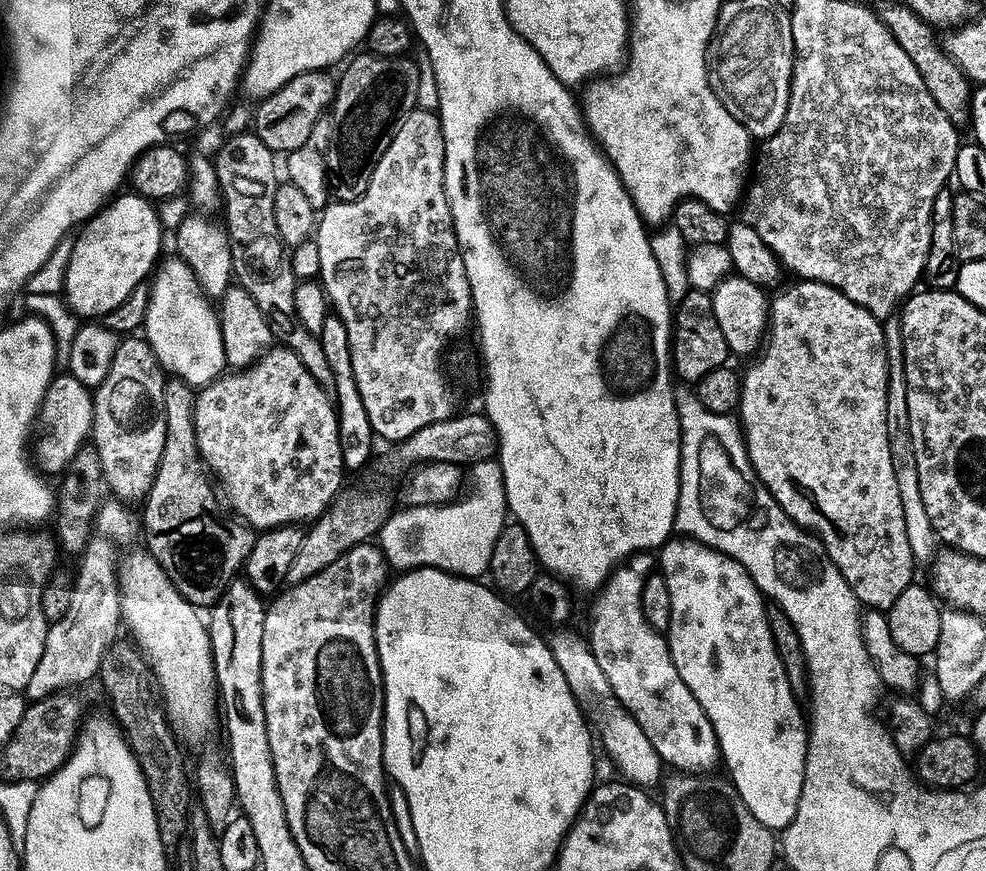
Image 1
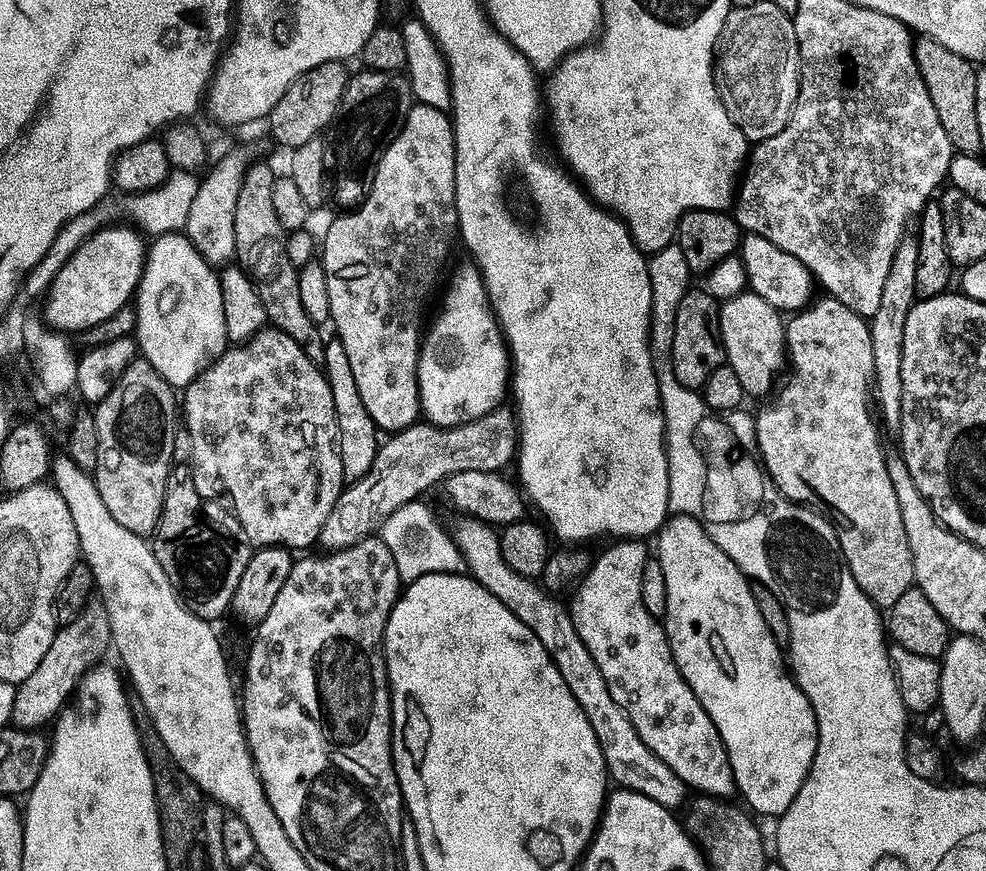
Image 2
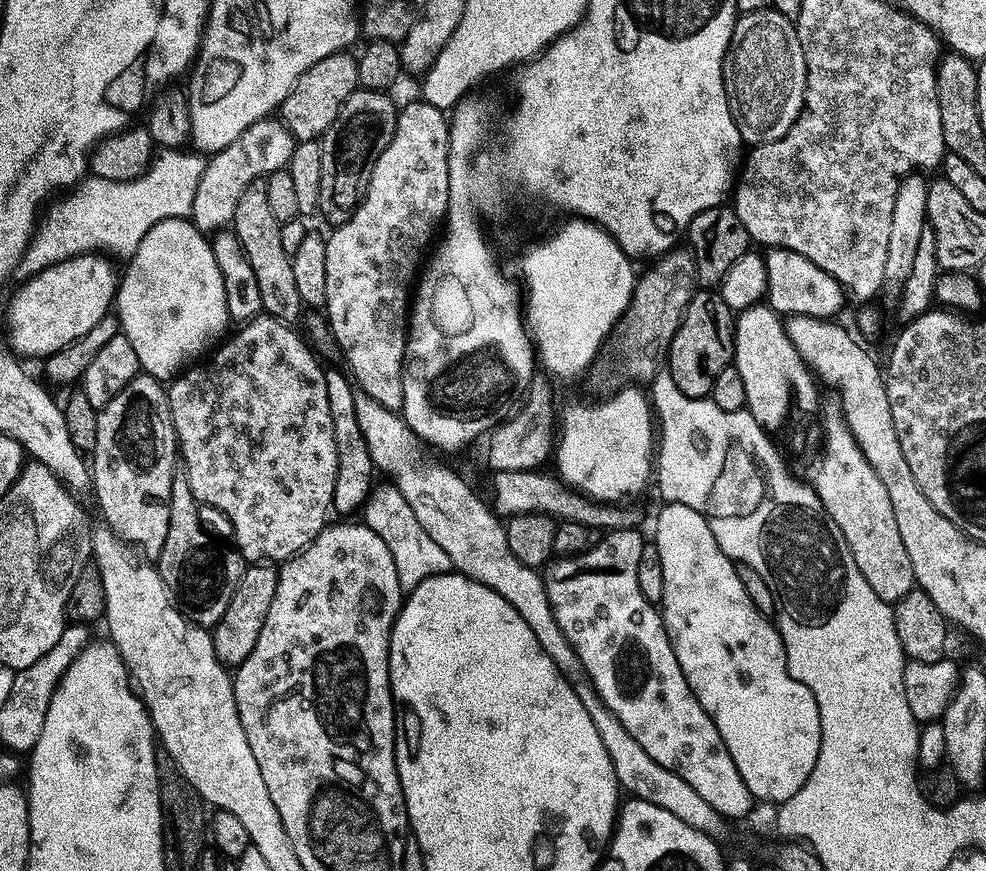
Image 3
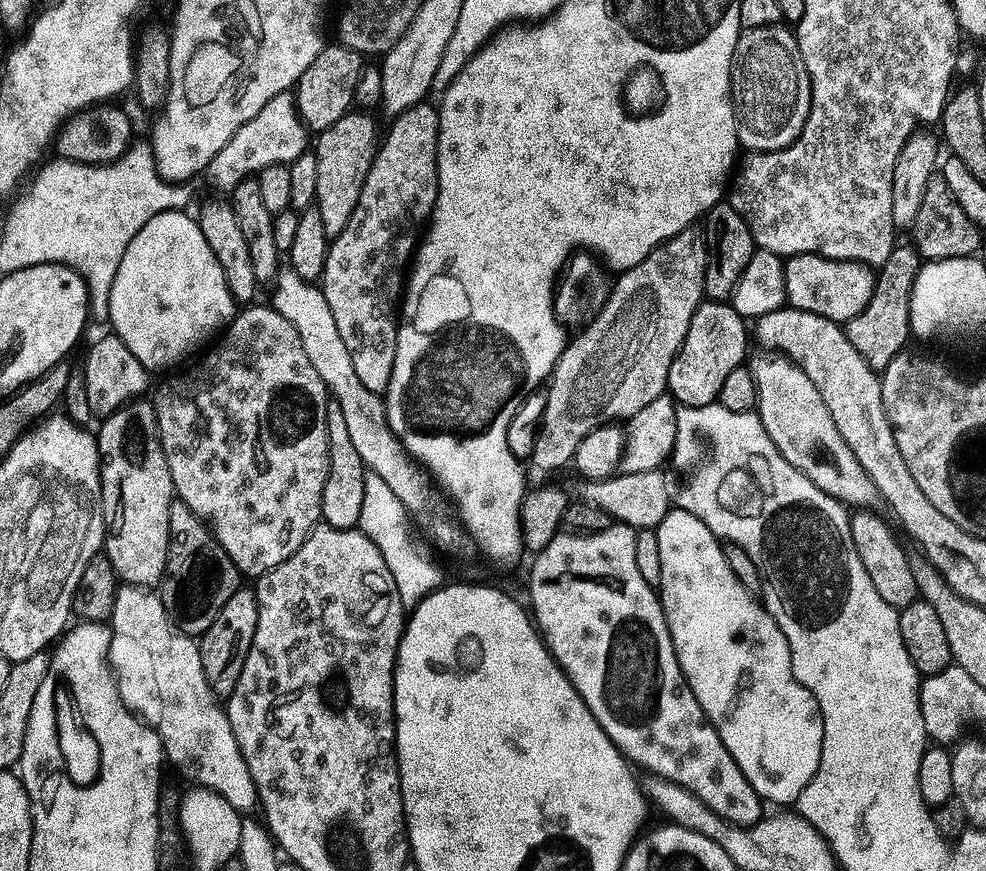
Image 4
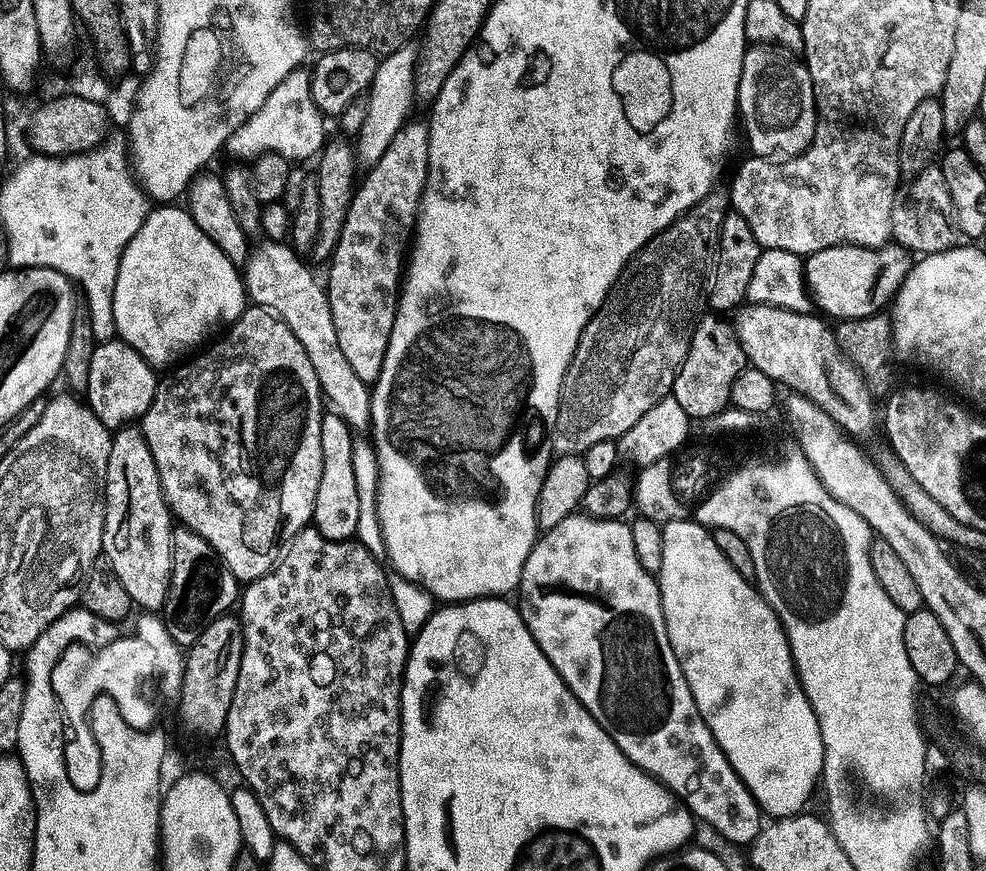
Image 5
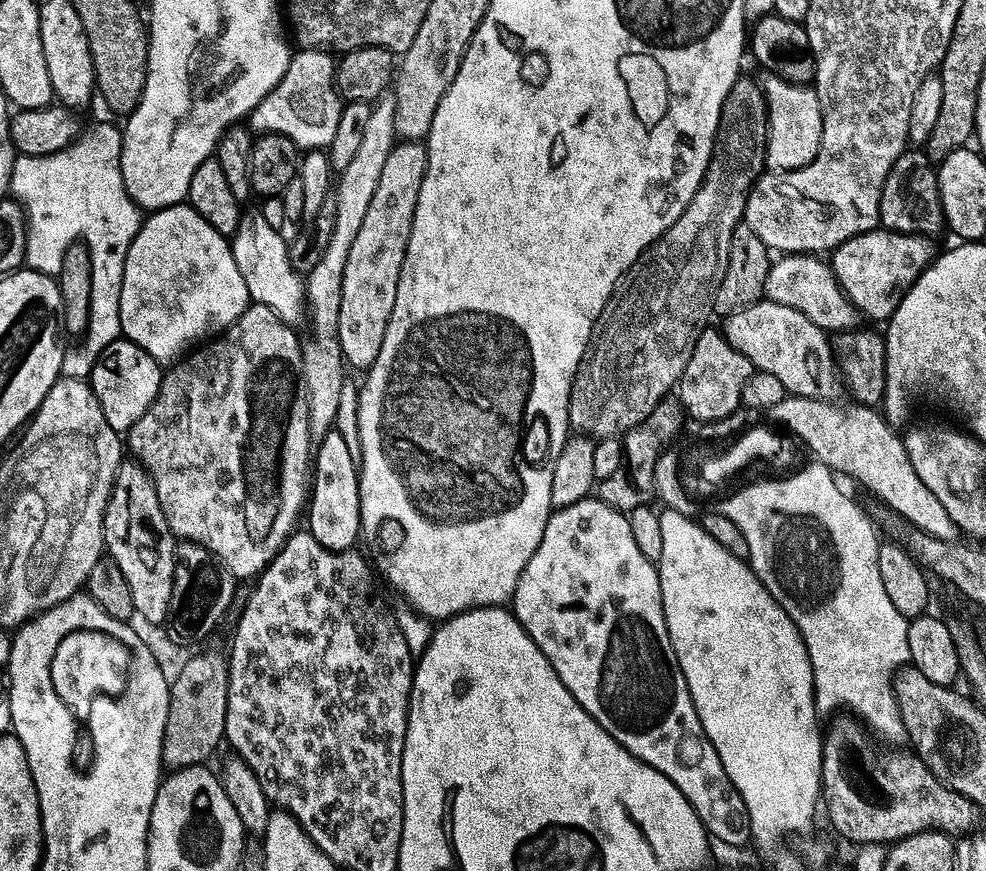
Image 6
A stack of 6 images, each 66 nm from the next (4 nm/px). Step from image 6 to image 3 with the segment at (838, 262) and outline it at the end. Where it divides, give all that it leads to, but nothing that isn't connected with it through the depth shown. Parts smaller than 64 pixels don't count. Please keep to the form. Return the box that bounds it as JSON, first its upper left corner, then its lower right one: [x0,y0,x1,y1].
[767,248,846,320]

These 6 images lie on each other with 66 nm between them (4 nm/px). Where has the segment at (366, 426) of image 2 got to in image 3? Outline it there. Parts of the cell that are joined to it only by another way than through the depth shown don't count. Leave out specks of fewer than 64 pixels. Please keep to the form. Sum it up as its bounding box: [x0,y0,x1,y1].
[327,371,377,518]

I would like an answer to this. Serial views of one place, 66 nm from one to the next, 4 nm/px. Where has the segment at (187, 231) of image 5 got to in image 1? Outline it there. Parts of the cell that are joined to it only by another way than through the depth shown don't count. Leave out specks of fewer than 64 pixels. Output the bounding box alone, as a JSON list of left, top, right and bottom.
[143,258,229,390]

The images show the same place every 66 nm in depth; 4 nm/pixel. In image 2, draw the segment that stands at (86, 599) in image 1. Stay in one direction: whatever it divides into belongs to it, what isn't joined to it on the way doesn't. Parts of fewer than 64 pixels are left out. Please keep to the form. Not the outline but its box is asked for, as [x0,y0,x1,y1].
[12,611,112,730]

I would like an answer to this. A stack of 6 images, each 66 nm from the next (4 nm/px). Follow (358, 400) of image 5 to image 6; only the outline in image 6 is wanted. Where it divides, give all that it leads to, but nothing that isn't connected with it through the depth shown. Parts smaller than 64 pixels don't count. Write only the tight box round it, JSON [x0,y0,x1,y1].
[231,210,306,325]

